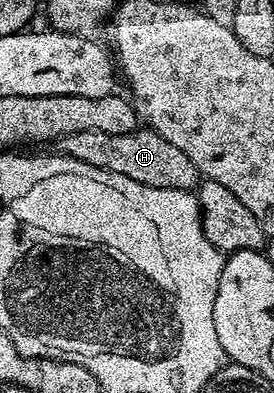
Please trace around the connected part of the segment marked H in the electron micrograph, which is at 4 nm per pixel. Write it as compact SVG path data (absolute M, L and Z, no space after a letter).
M148 126L138 127L137 131L131 134L103 134L99 130L83 130L80 134L67 134L59 138L55 141L55 148L62 156L87 162L87 166L123 174L123 178L131 178L131 182L139 182L143 186L188 192L196 189L199 184L195 162L191 162L191 158L187 158L187 154L183 154L179 146L171 146L167 138L163 138Z

